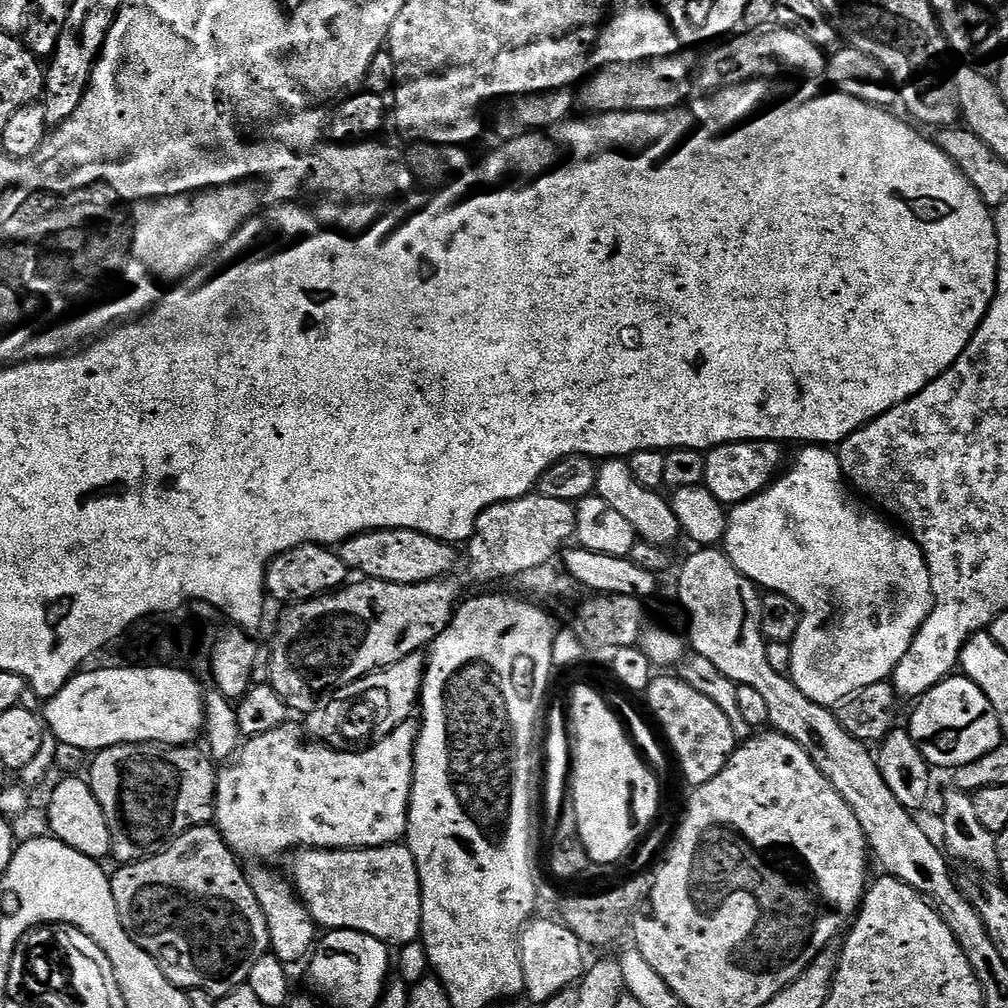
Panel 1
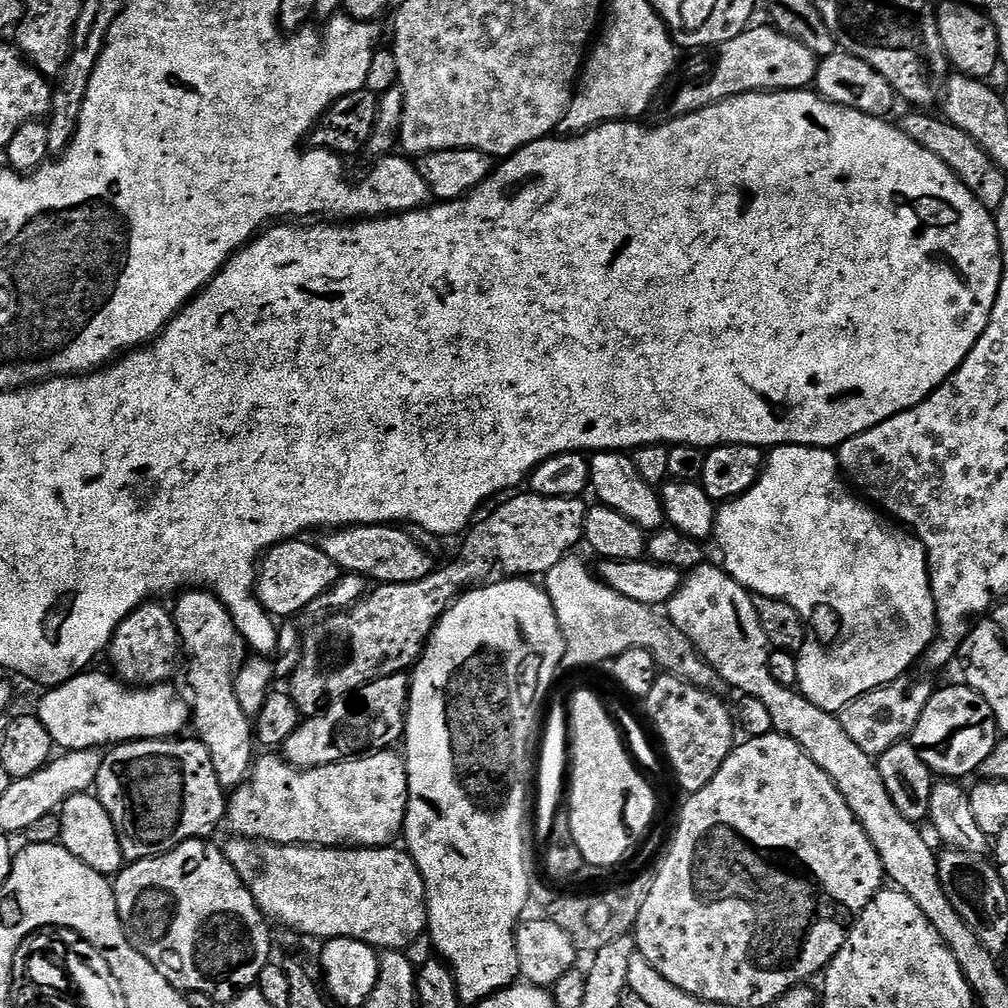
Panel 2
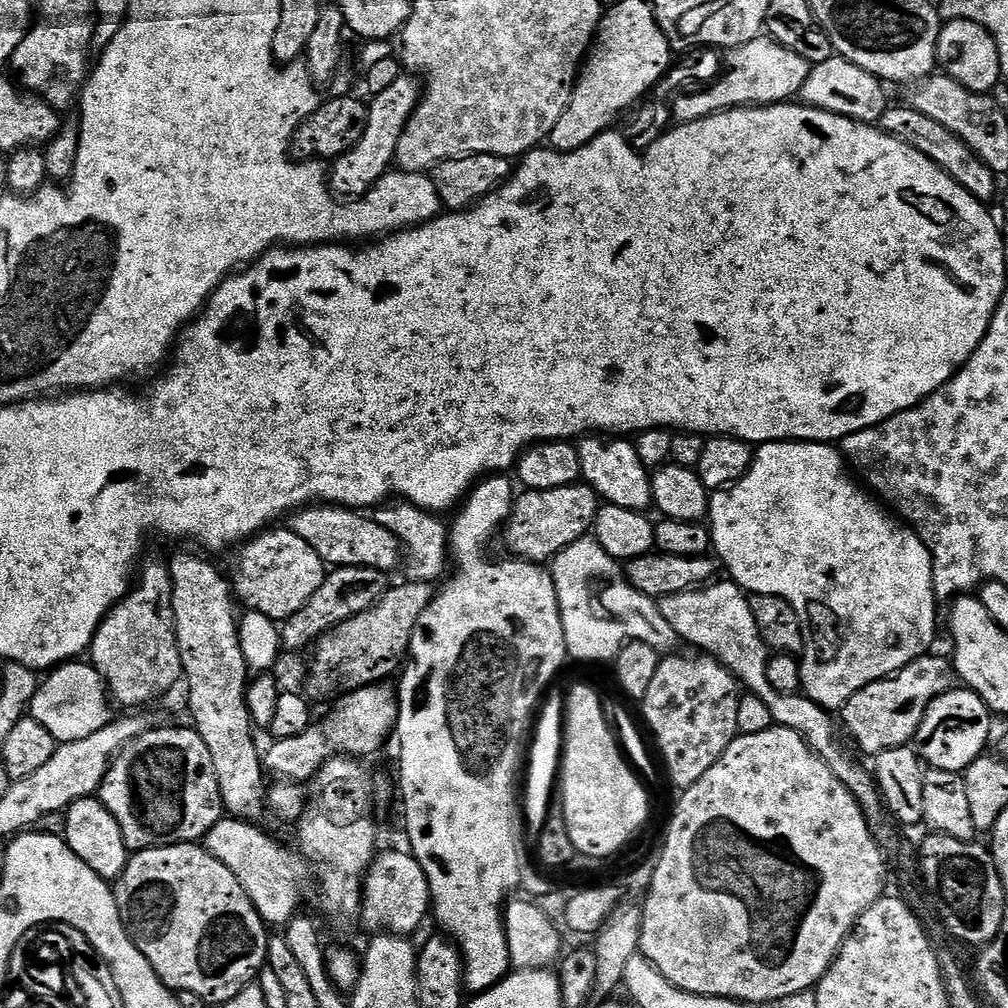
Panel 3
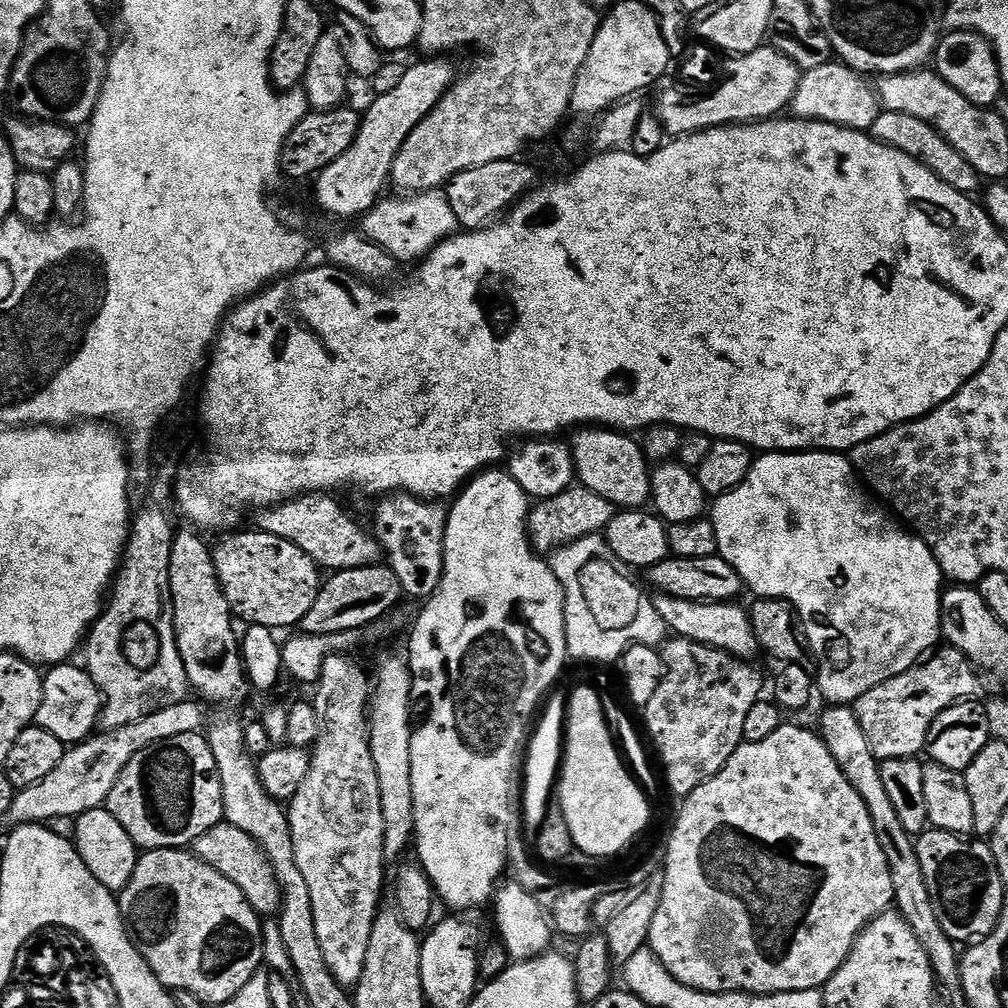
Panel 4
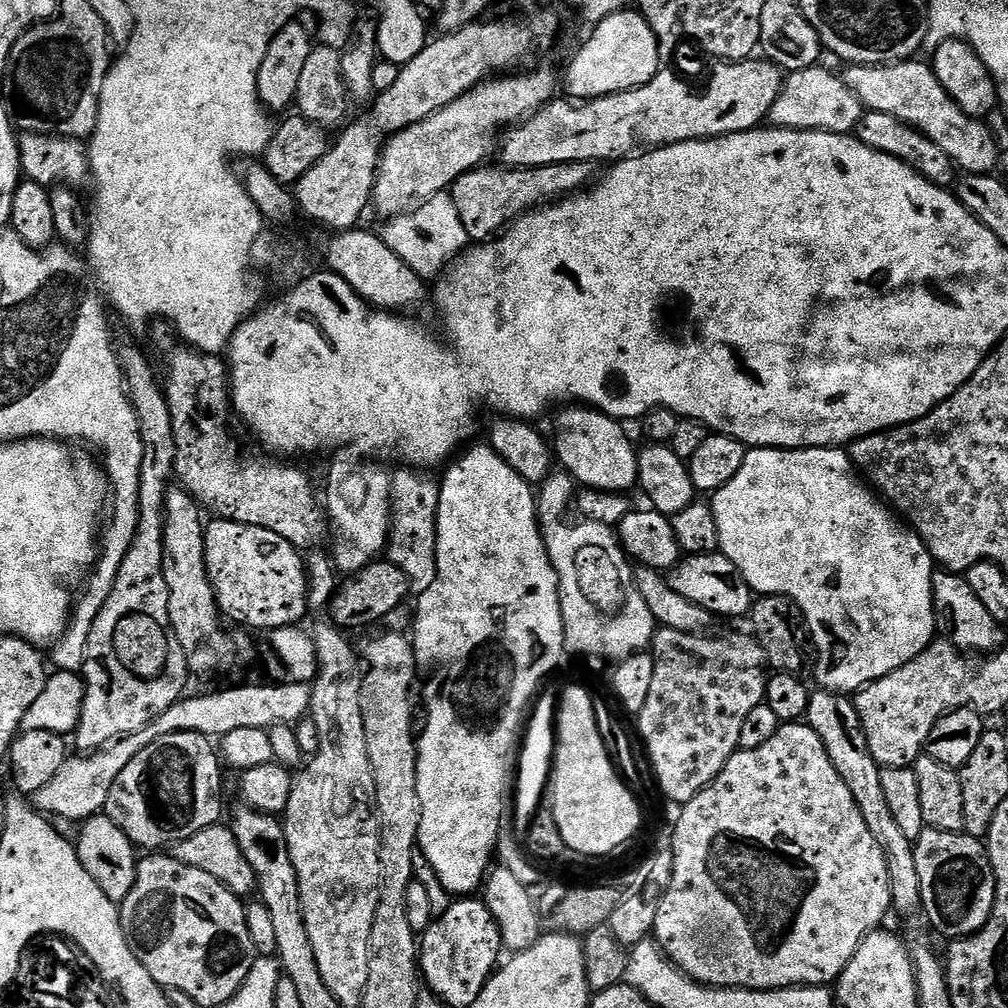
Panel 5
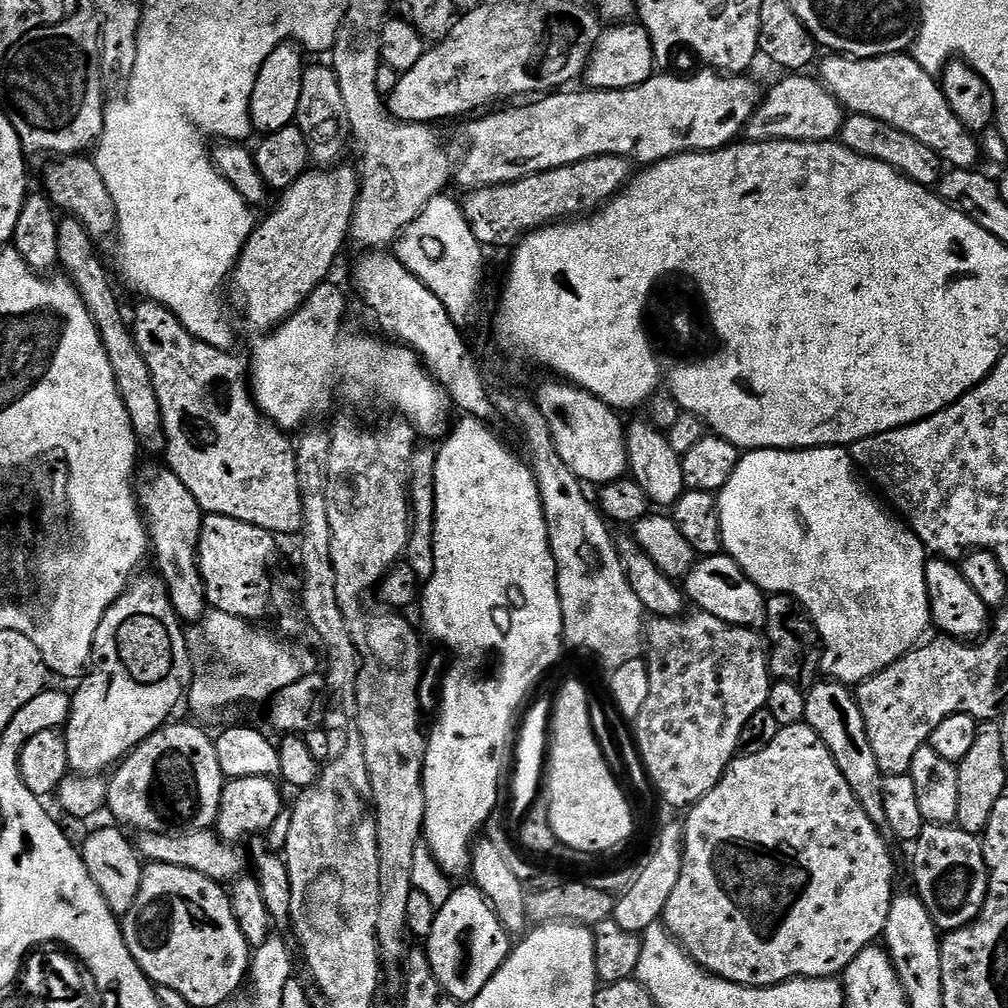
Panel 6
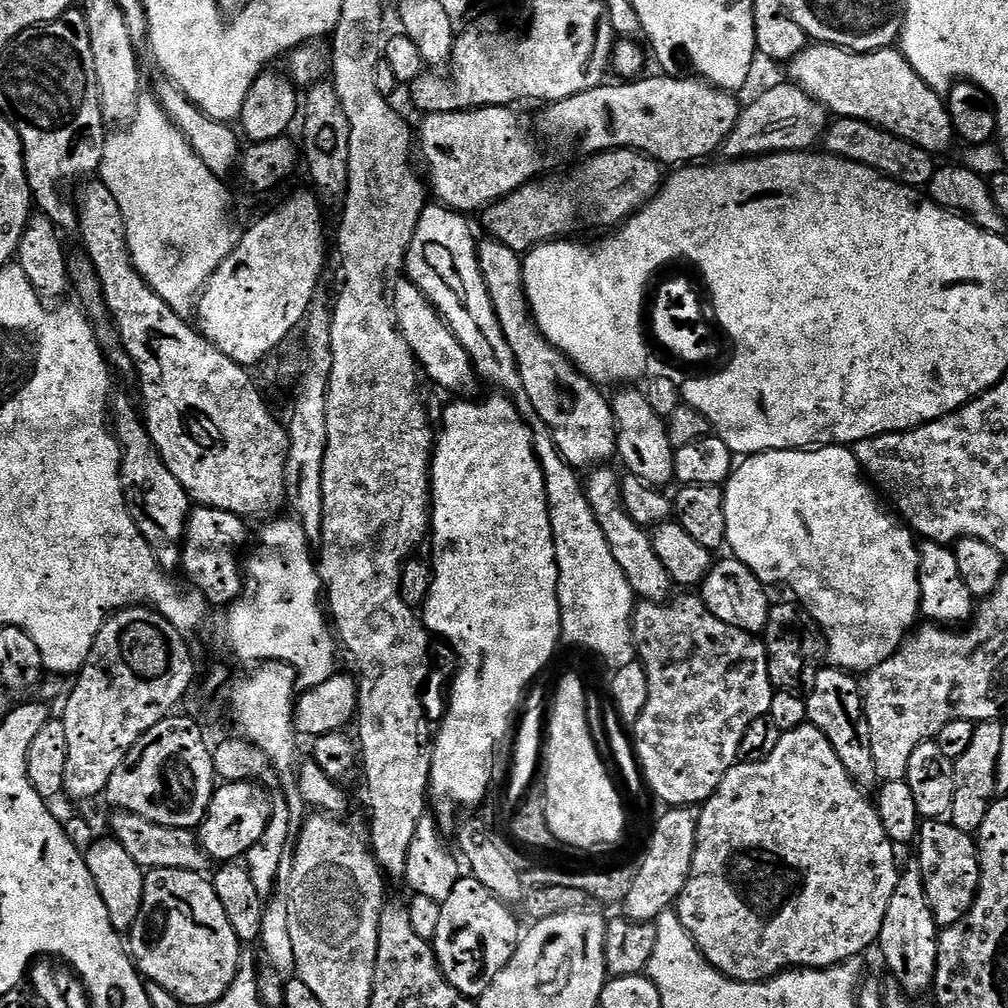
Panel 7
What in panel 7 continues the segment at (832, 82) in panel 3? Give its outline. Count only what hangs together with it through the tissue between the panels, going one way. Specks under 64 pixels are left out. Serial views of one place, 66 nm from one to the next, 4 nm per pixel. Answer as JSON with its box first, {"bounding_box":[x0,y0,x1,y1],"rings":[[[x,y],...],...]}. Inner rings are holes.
{"bounding_box":[722,84,830,160],"rings":[[[776,84],[768,88],[753,104],[743,105],[734,130],[722,145],[722,152],[728,160],[751,158],[754,156],[769,156],[772,152],[803,152],[812,150],[821,143],[824,132],[830,123],[830,113],[812,97],[811,91],[799,88],[796,84]]]}

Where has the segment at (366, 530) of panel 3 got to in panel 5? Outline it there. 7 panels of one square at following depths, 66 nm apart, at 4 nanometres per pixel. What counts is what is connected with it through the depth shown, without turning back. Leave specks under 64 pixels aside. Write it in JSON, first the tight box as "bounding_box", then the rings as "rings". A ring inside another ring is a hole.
{"bounding_box":[151,322,330,550],"rings":[[[167,322],[153,323],[151,328],[153,342],[162,351],[169,351],[166,395],[176,447],[175,479],[179,481],[184,491],[189,492],[196,503],[207,509],[209,513],[216,512],[212,514],[220,518],[236,520],[246,526],[262,526],[262,530],[274,530],[274,534],[286,538],[286,542],[290,542],[295,548],[312,550],[323,545],[320,543],[323,542],[324,535],[330,532],[330,524],[326,519],[321,497],[320,500],[316,497],[307,474],[300,468],[287,468],[284,464],[267,464],[264,460],[255,460],[252,456],[243,456],[240,453],[240,444],[232,437],[231,420],[234,420],[234,409],[230,399],[229,365],[220,356],[197,352],[195,348],[187,346],[172,348],[176,343],[178,344],[178,337],[172,325]]]}

